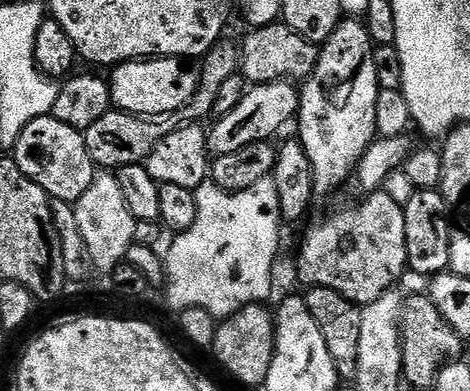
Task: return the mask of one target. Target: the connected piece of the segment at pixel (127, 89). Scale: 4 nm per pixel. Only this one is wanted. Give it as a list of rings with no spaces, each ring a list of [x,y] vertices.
[[[160,56],[113,65],[114,73],[108,76],[113,107],[135,118],[166,118],[177,114],[196,94],[200,79],[199,69],[186,64],[189,63],[185,59],[176,56]]]

